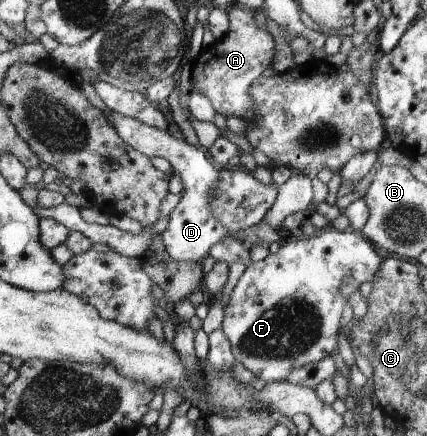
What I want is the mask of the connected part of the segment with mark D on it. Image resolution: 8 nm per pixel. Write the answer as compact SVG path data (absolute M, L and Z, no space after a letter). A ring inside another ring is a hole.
M116 113L111 116L106 115L106 117L126 144L149 159L160 157L167 160L174 173L179 174L183 181L183 190L180 192L181 201L168 215L169 226L159 235L162 238L164 250L174 262L201 263L208 257L213 246L219 245L219 242L225 241L227 238L233 238L247 246L253 246L260 243L271 245L273 242L282 242L288 237L282 232L282 228L274 228L264 221L249 226L247 229L232 231L213 215L211 202L215 199L216 185L219 183L219 174L223 166L215 163L212 159L208 160L203 150L192 146L183 138L175 138L169 134L168 130L146 126L133 118Z

